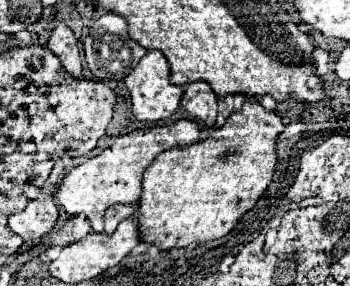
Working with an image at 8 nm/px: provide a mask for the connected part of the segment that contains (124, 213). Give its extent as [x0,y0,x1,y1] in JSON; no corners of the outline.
[104,205,132,233]

